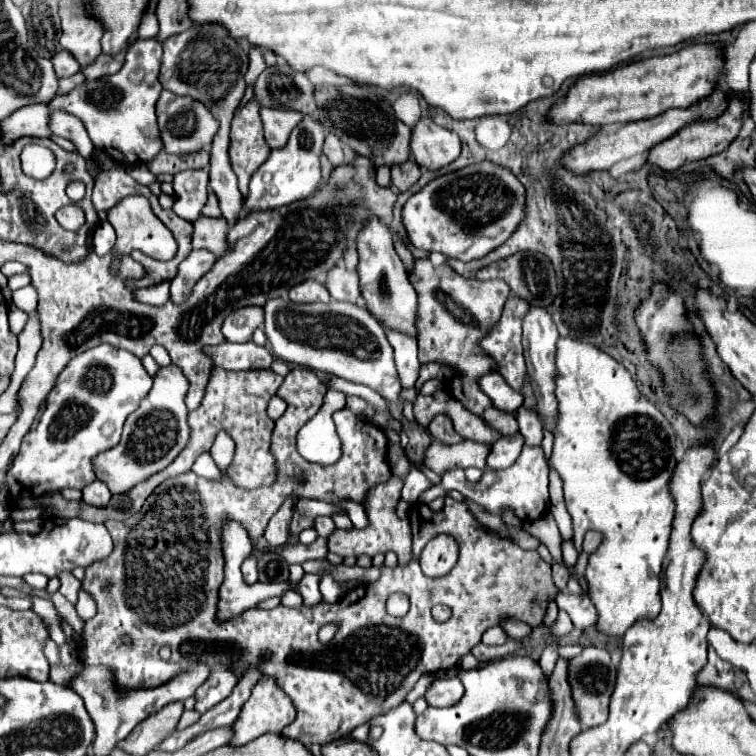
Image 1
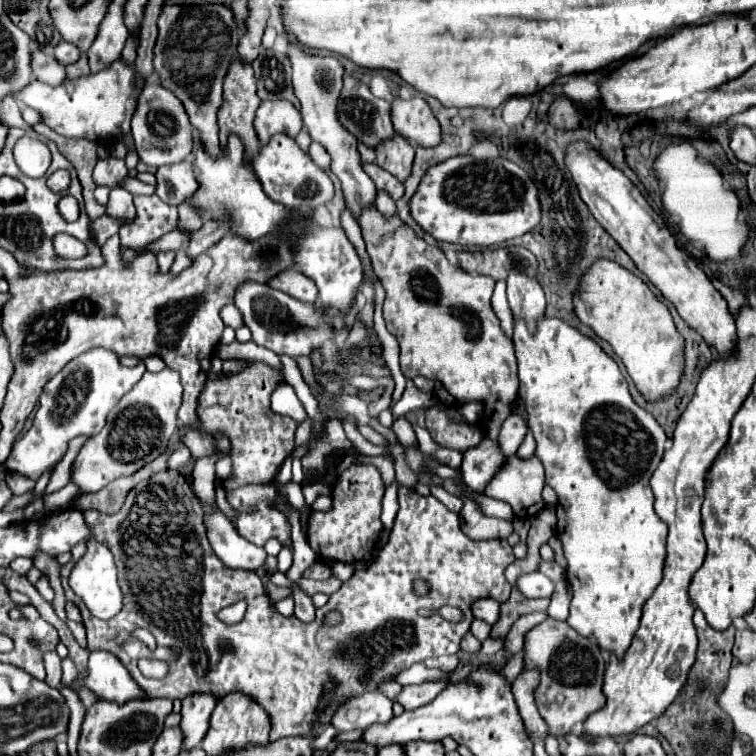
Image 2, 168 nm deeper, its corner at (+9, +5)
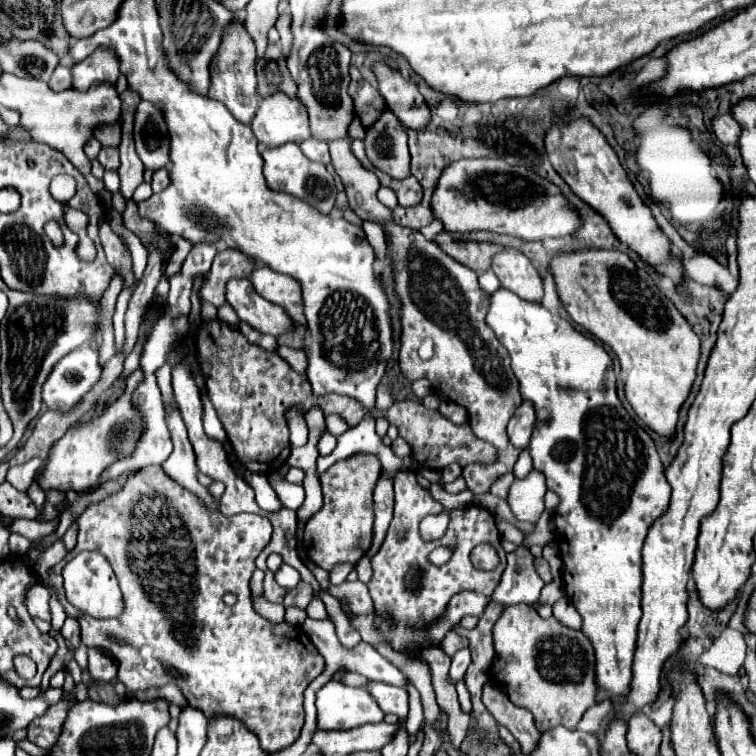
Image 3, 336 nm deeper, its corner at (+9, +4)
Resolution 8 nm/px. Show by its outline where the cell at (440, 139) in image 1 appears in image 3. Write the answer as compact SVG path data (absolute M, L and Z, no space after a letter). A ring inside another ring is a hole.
M382 63L374 65L374 75L388 109L402 121L404 127L424 129L430 123L430 107L412 81L404 81L398 71L392 71Z

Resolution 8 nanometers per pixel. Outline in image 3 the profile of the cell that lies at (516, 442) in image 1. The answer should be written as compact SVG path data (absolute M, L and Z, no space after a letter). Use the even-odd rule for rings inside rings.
M522 401L522 405L514 411L514 415L508 423L510 443L518 449L526 449L530 435L532 435L532 427L534 427L534 407L530 407L530 403Z

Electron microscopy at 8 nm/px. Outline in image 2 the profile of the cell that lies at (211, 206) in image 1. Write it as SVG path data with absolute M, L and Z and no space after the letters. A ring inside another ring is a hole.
M180 206L178 208L178 212L180 212L180 218L178 218L178 230L184 230L184 232L190 232L190 234L194 234L194 232L198 232L200 230L200 226L202 226L202 218L200 218L200 214L196 214L196 212L192 212L194 208L188 208L188 206Z

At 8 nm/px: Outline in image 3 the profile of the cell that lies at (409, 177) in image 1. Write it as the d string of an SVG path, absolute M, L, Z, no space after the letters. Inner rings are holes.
M382 113L382 117L368 129L366 155L372 165L394 179L410 177L410 153L408 153L408 133L404 125L392 113Z

